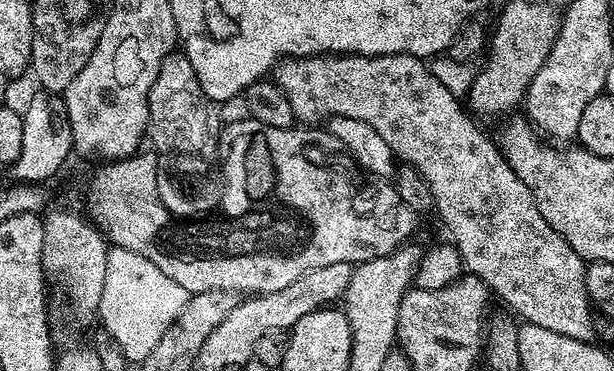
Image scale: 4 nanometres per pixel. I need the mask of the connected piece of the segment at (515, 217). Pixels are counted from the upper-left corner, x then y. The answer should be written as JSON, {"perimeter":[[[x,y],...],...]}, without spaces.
{"perimeter":[[[328,53],[314,54],[312,56],[289,56],[284,60],[278,61],[275,69],[272,71],[271,78],[272,81],[276,82],[277,87],[287,96],[287,100],[291,104],[293,117],[298,123],[321,121],[321,123],[324,123],[330,118],[350,118],[351,120],[363,120],[363,124],[371,124],[371,128],[375,128],[375,132],[379,132],[379,136],[383,136],[383,140],[387,140],[387,144],[391,147],[393,155],[400,159],[400,161],[402,158],[407,165],[411,166],[409,168],[415,171],[417,177],[422,178],[422,180],[426,182],[427,187],[431,190],[431,196],[433,197],[435,214],[441,217],[442,224],[449,229],[450,235],[448,234],[448,237],[461,253],[462,267],[464,267],[468,273],[479,276],[479,280],[483,280],[483,284],[489,287],[490,291],[492,291],[496,297],[498,294],[498,296],[510,306],[506,307],[508,307],[518,319],[524,320],[530,326],[551,328],[551,332],[559,332],[563,336],[571,336],[571,340],[579,340],[580,342],[594,341],[594,311],[591,309],[587,284],[585,283],[585,271],[587,269],[585,259],[580,258],[575,252],[575,248],[571,248],[571,244],[567,244],[567,240],[563,236],[559,236],[559,232],[555,232],[555,228],[551,228],[551,224],[547,224],[547,220],[543,220],[543,216],[539,216],[539,208],[535,204],[535,200],[531,196],[527,184],[523,184],[523,180],[519,180],[519,176],[515,176],[515,172],[510,168],[507,164],[507,160],[501,154],[498,143],[494,141],[494,139],[492,142],[492,140],[473,123],[474,115],[462,105],[455,95],[451,92],[447,92],[447,88],[443,88],[443,84],[439,84],[439,80],[435,80],[435,76],[422,59],[417,58],[414,54],[368,55]]]}

